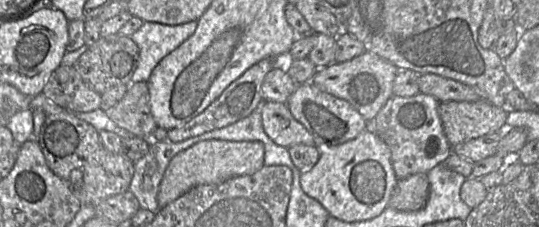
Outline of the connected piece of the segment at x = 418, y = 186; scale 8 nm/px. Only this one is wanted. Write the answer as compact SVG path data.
M417 173L397 181L388 207L398 211L417 211L426 205L429 194L427 174Z

